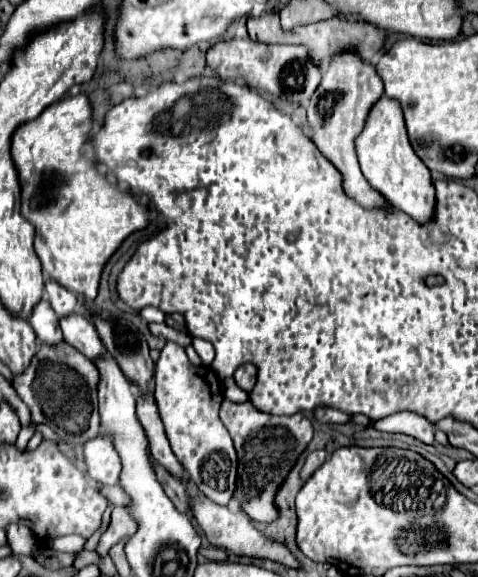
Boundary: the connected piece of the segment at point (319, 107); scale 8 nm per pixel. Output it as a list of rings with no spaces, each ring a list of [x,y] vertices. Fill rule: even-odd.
[[[348,49],[348,51],[338,53],[330,61],[330,67],[324,71],[322,83],[314,91],[314,95],[310,99],[310,105],[308,105],[308,123],[310,123],[312,131],[314,131],[312,141],[322,151],[322,155],[328,161],[332,161],[338,167],[338,171],[344,175],[346,193],[350,197],[354,197],[366,209],[382,207],[386,203],[386,199],[378,191],[374,191],[370,187],[370,183],[364,179],[364,175],[360,171],[360,165],[358,165],[354,139],[364,129],[370,107],[382,95],[384,95],[382,77],[378,75],[376,67],[362,61],[354,51]]]

